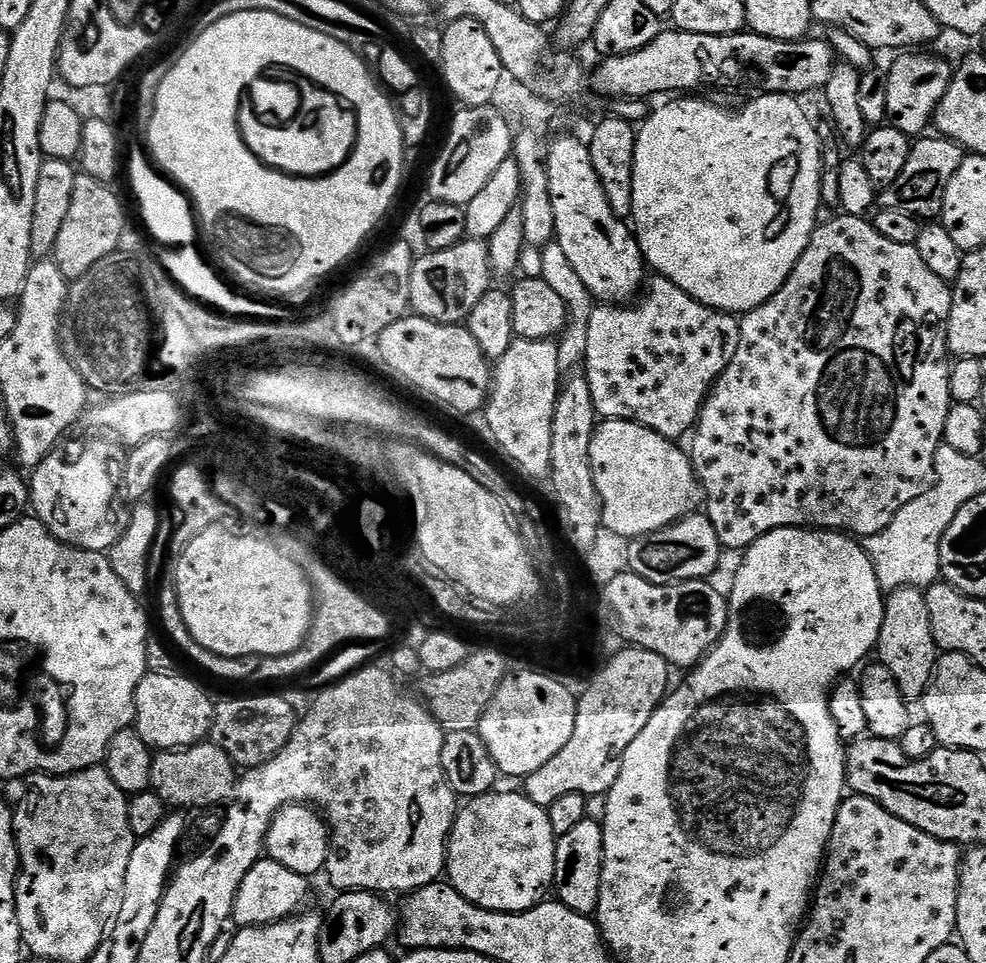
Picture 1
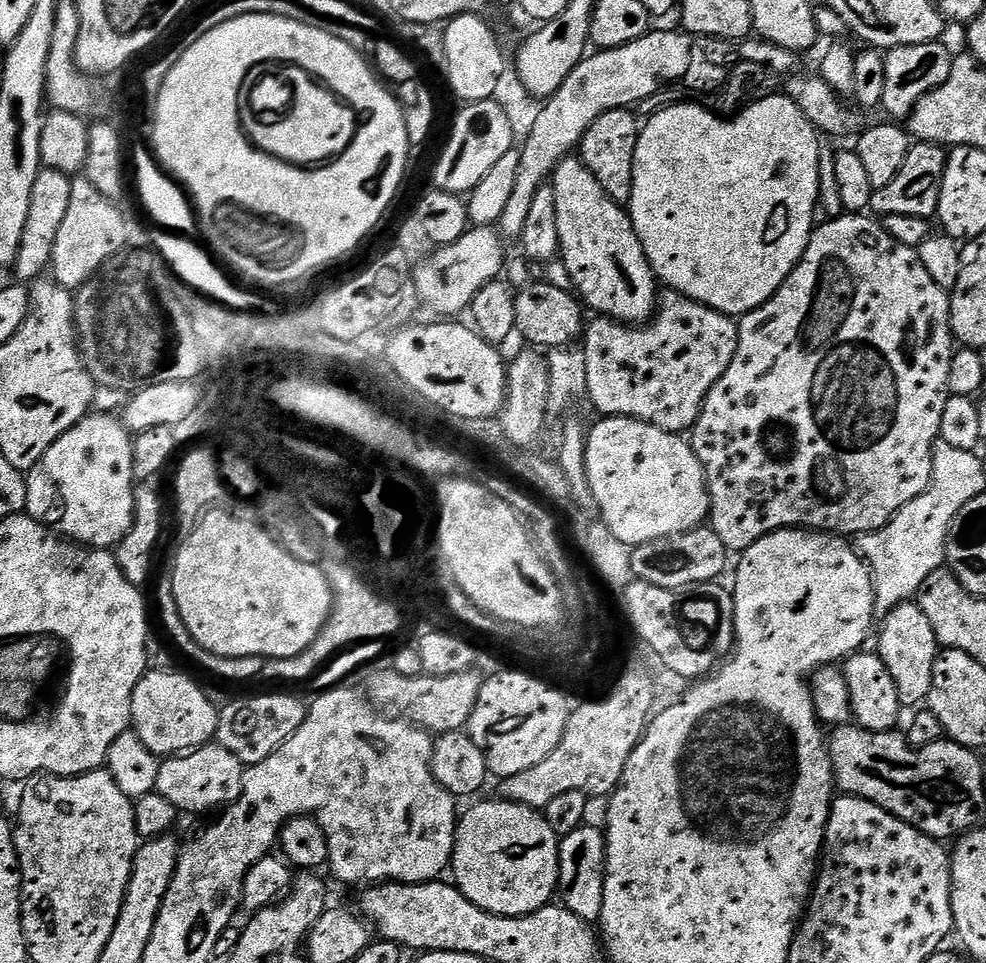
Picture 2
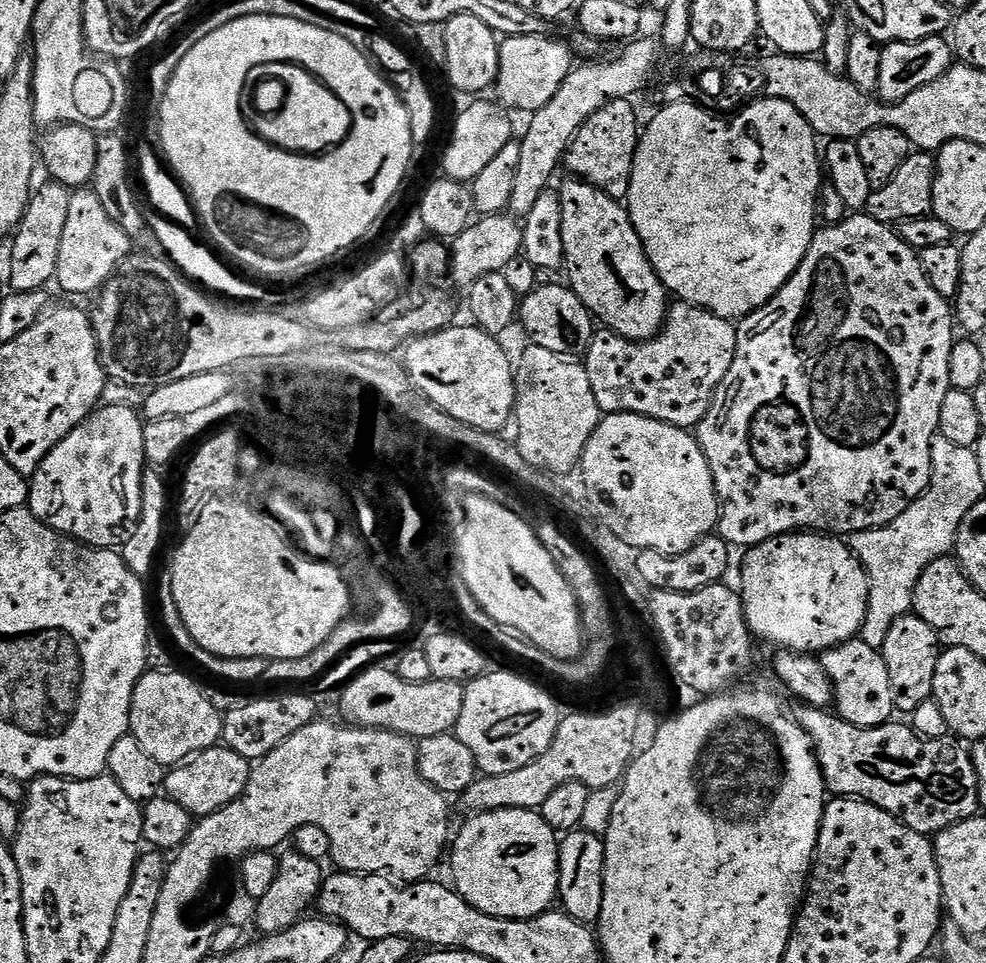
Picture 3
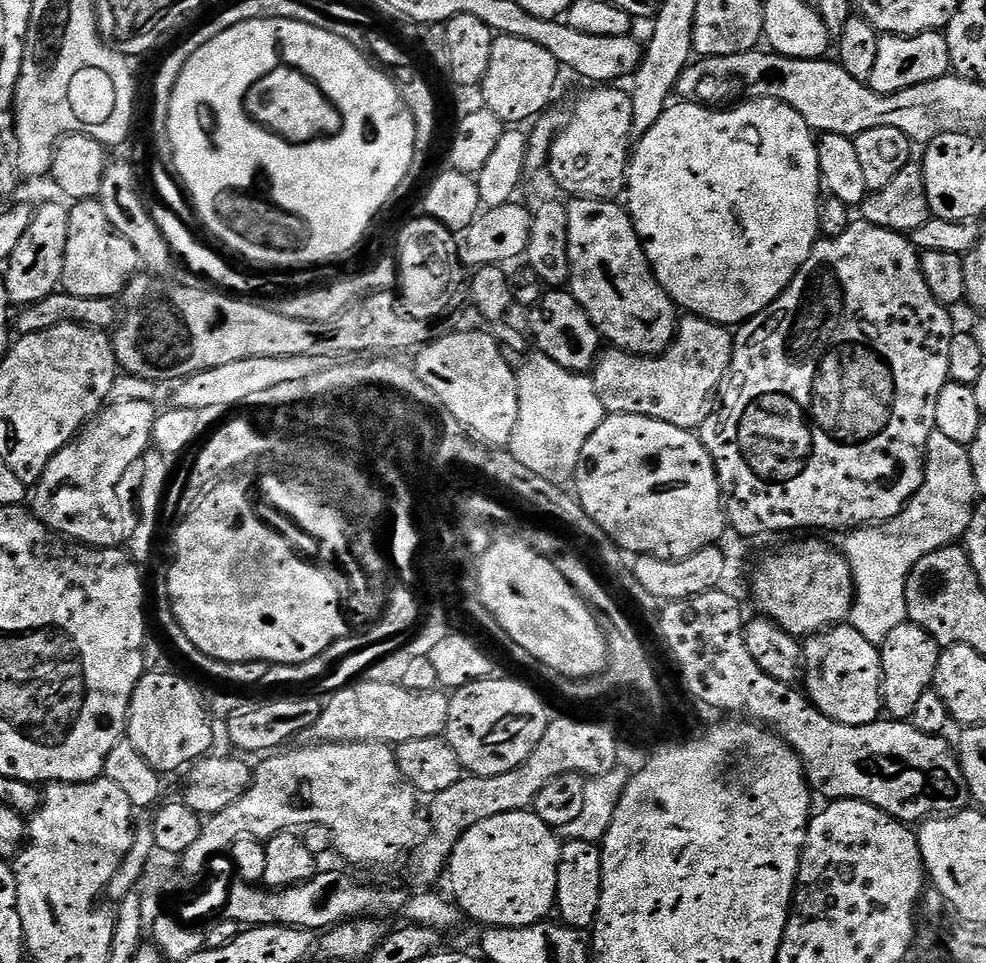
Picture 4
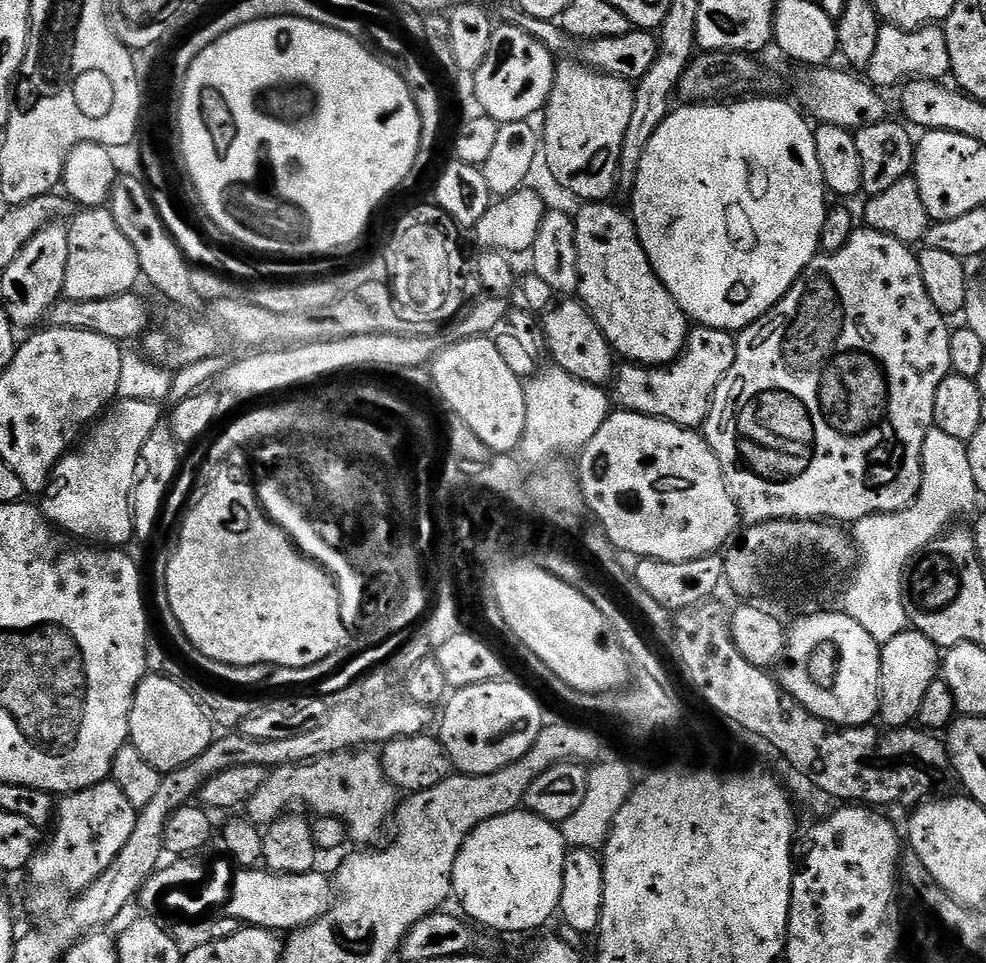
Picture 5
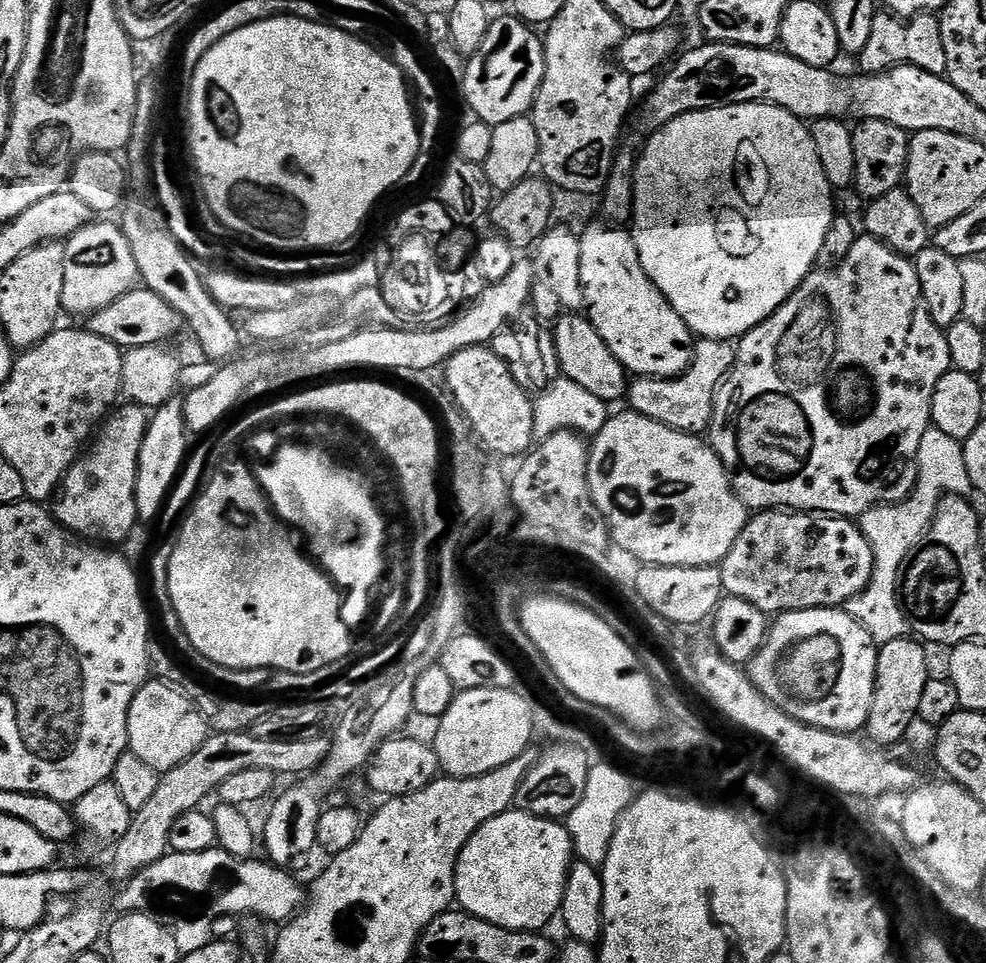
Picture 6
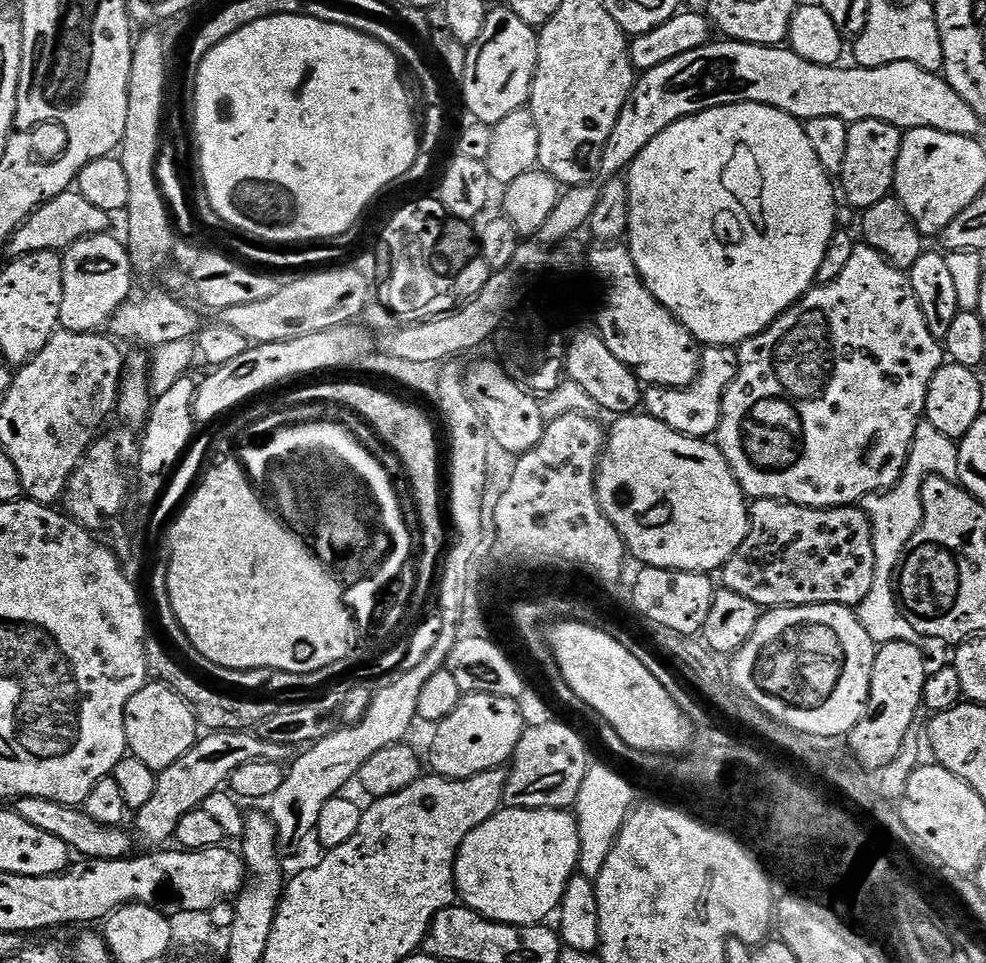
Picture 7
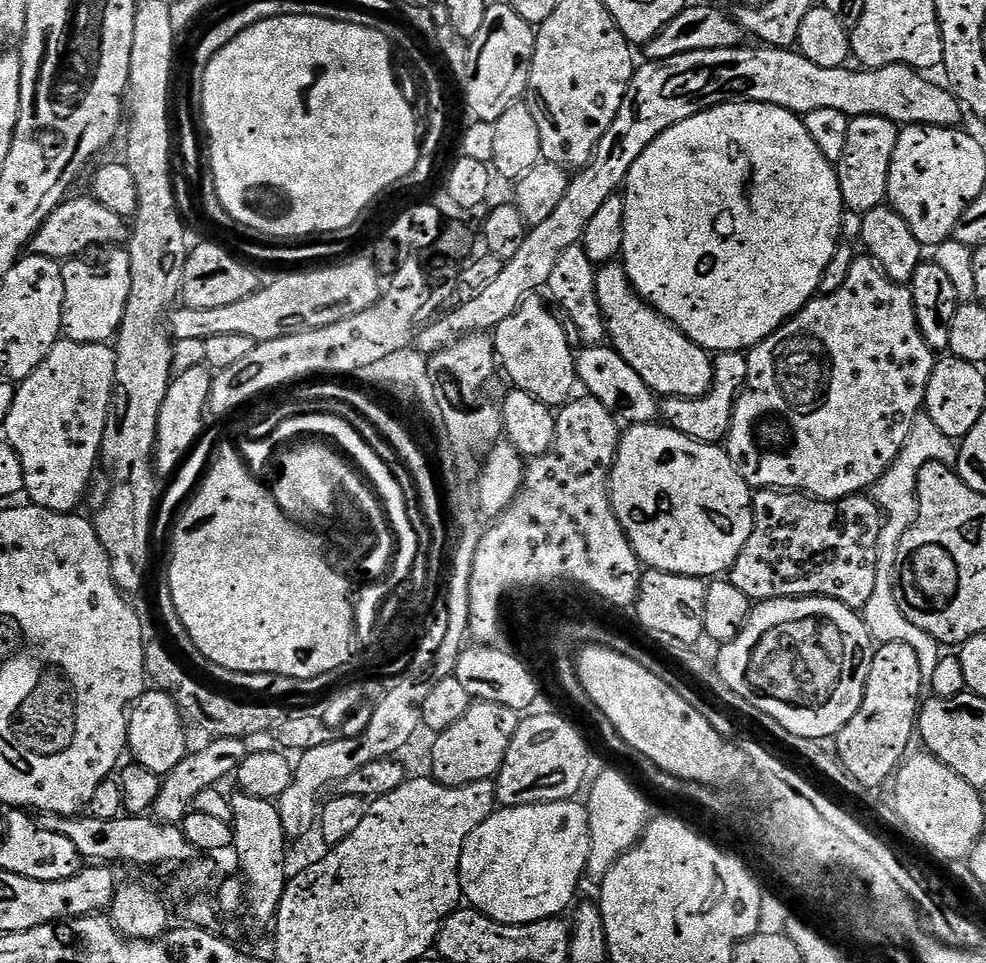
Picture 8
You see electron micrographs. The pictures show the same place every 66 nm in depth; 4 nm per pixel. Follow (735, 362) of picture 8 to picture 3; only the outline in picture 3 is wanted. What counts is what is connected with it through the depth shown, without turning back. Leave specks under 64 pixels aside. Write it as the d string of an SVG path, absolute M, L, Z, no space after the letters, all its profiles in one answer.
M676 302L669 307L664 328L655 340L627 340L617 332L597 331L588 347L583 366L588 371L590 387L601 413L629 412L666 422L675 428L695 429L704 421L722 378L726 378L726 370L730 370L734 362L734 350L738 346L736 329L733 321L710 310Z

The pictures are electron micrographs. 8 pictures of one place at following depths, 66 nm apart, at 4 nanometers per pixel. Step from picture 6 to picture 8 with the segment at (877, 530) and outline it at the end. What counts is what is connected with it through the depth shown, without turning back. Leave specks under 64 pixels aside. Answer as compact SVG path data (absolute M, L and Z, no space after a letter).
M921 410L910 426L910 434L906 438L898 458L888 467L881 480L876 481L874 485L874 499L881 510L883 523L880 525L880 537L878 538L878 566L876 567L874 594L870 594L870 602L866 602L866 606L862 610L862 619L868 627L868 633L877 645L902 642L913 648L914 654L918 654L920 669L925 678L931 678L934 674L934 666L938 666L942 648L936 639L928 636L922 630L918 630L918 626L914 626L914 622L910 622L910 618L906 618L898 606L895 586L896 547L916 518L916 483L922 466L926 466L927 463L955 465L957 451L957 441L942 434L942 430L938 430L938 426L934 426L934 422L927 412Z

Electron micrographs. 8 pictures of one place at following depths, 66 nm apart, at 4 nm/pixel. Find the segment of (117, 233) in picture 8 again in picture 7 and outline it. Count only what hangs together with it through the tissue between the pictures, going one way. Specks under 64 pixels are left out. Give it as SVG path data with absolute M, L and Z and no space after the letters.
M80 191L63 192L40 207L12 235L8 243L7 255L15 258L31 252L63 253L67 248L78 243L79 240L85 240L91 236L105 235L109 231L108 220L110 220L109 212L98 210L98 206L90 203Z

